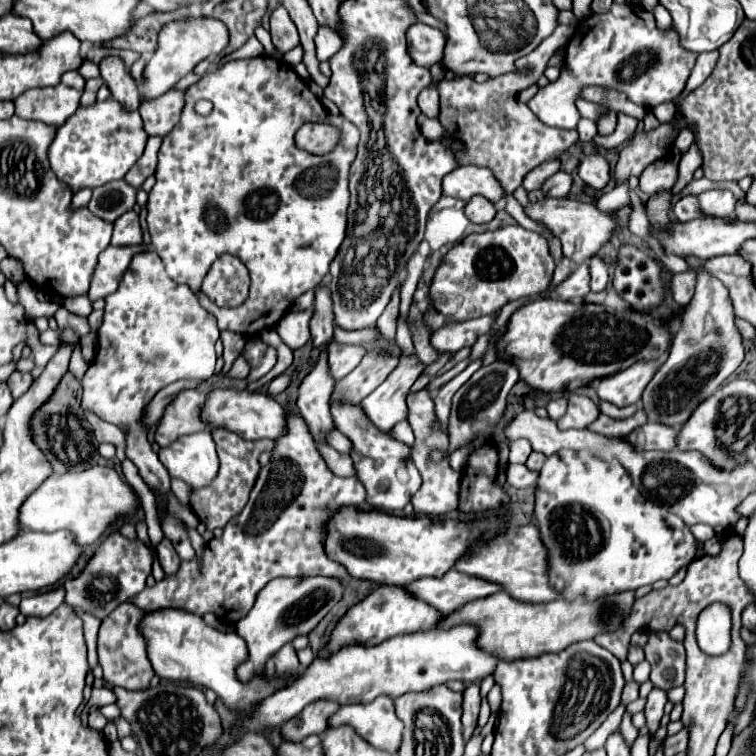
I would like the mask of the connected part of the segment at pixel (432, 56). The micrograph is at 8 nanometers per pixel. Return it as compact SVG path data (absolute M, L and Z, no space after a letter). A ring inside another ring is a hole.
M423 22L413 24L407 31L409 56L415 64L431 68L443 56L445 34L439 28L431 28Z

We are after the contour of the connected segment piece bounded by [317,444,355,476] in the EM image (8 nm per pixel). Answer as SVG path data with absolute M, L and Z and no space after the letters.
M317 444L317 450L321 450L321 456L327 462L327 468L335 474L335 476L355 476L353 470L353 462L349 458L349 454L341 454L335 448L327 446L327 444Z

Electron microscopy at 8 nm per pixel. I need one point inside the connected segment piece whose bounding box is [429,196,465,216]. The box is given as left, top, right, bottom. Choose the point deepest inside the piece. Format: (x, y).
(445, 202)

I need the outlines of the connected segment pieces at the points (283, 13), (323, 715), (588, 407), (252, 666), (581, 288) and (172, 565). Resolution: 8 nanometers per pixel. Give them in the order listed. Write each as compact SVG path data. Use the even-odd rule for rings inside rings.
M277 6L271 12L271 30L269 32L271 32L275 52L279 52L279 54L285 54L287 50L291 50L299 44L297 28L295 28L289 12L283 6Z
M315 700L313 704L307 704L293 720L285 722L281 728L281 734L285 740L303 740L309 734L321 734L327 728L327 718L335 714L339 704L335 700Z
M569 394L569 408L557 420L557 426L561 430L587 428L589 424L593 424L593 420L597 420L597 414L601 414L601 412L591 398L581 396L581 394Z
M297 576L297 578L275 578L257 596L251 612L237 622L237 634L247 642L249 660L239 666L237 676L247 682L257 672L265 670L265 662L287 642L299 634L309 634L323 616L333 608L345 592L345 584L337 578L327 576Z
M583 262L567 280L563 280L559 284L559 296L563 300L567 298L573 298L573 296L579 296L583 298L587 292L589 292L589 266L587 262Z
M167 538L157 546L157 558L159 558L159 564L161 564L161 568L163 568L163 572L167 576L177 572L177 566L181 564L177 552L173 550L173 546L171 546L171 542Z

